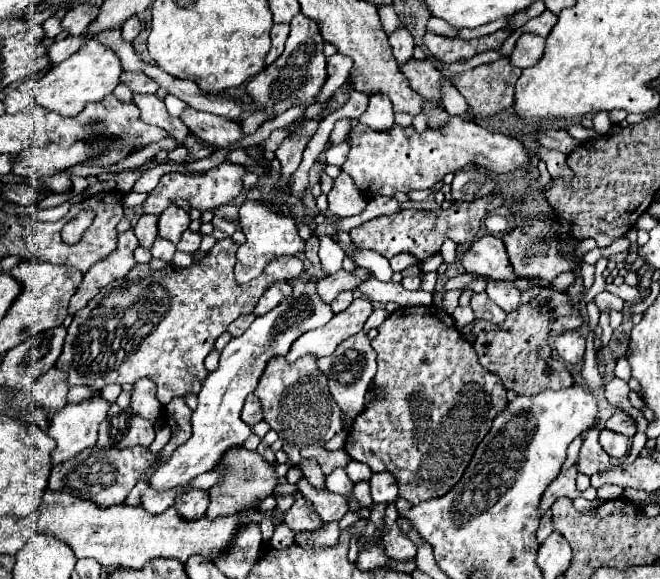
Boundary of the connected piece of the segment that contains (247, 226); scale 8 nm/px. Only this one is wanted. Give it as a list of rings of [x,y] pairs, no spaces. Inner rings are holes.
[[[247,200],[241,208],[239,208],[239,226],[243,230],[243,234],[247,236],[247,242],[243,246],[239,246],[237,250],[237,264],[235,264],[235,280],[239,284],[251,282],[253,278],[257,278],[265,264],[271,262],[277,256],[297,256],[305,250],[305,242],[299,238],[297,232],[297,224],[291,216],[285,214],[277,214],[271,206],[261,204],[261,202],[251,202]]]

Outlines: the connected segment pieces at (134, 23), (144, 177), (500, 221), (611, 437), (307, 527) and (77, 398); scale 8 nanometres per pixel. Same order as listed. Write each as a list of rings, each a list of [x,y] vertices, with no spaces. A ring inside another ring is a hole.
[[[131,16],[125,24],[123,24],[123,38],[127,40],[127,42],[133,42],[137,36],[139,36],[139,32],[141,32],[141,24],[139,24],[139,18],[137,16]]]
[[[167,163],[159,165],[151,170],[146,171],[137,180],[132,188],[132,192],[137,193],[149,193],[155,189],[158,185],[160,177],[168,172],[179,172],[183,174],[198,175],[201,172],[194,172],[186,170],[182,165],[177,163]]]
[[[497,214],[487,216],[484,223],[492,234],[502,233],[508,226],[506,218]]]
[[[601,430],[599,444],[601,444],[601,448],[603,448],[611,458],[623,458],[623,456],[627,454],[629,438],[623,436],[623,434],[615,434],[615,432],[611,432],[611,430]]]
[[[295,494],[295,504],[285,512],[285,524],[293,532],[315,532],[323,526],[323,520],[313,510],[313,504],[299,494]]]
[[[71,386],[67,394],[67,402],[81,402],[81,398],[87,398],[89,394],[93,394],[93,390],[87,386]]]

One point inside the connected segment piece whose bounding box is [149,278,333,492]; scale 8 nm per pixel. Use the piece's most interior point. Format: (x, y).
(217, 426)

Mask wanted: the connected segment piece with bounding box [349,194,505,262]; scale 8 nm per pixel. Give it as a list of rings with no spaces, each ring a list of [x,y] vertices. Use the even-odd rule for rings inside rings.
[[[493,194],[493,196],[483,196],[479,200],[473,200],[473,202],[453,202],[453,206],[449,210],[437,208],[437,210],[429,212],[429,210],[409,210],[407,208],[407,210],[399,210],[389,216],[377,216],[377,218],[353,228],[349,234],[351,234],[353,244],[357,244],[359,248],[375,250],[375,252],[383,254],[385,258],[393,258],[395,254],[407,252],[407,254],[415,256],[417,262],[423,262],[425,258],[439,252],[443,240],[447,240],[447,238],[451,238],[455,244],[473,242],[483,218],[491,210],[497,210],[503,204],[505,204],[505,198],[501,194]]]

